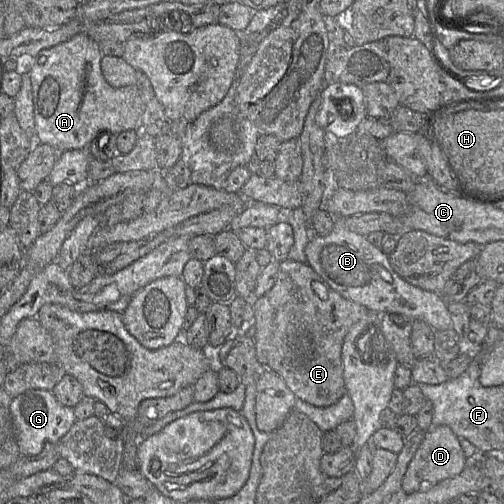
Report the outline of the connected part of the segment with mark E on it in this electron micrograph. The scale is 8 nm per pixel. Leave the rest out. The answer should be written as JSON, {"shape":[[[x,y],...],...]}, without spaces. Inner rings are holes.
{"shape":[[[289,258],[280,262],[274,286],[263,296],[253,298],[253,309],[256,318],[253,337],[260,364],[280,375],[297,398],[317,407],[336,403],[346,393],[342,362],[345,336],[368,309],[332,289],[307,262]]]}

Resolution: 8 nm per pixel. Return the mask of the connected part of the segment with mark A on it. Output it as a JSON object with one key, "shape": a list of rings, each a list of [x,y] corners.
{"shape":[[[79,33],[56,46],[43,49],[35,56],[29,71],[33,95],[35,142],[48,144],[58,151],[87,149],[101,131],[115,135],[126,130],[142,130],[144,104],[135,85],[113,88],[101,71],[102,53],[99,44],[84,33]]]}

